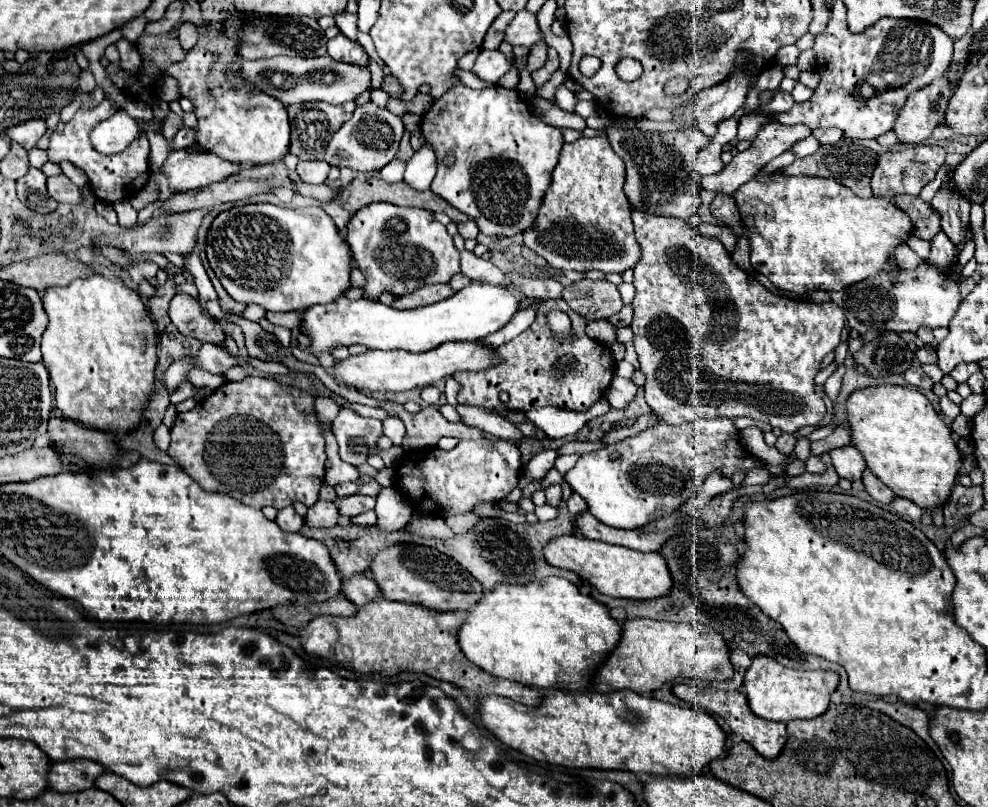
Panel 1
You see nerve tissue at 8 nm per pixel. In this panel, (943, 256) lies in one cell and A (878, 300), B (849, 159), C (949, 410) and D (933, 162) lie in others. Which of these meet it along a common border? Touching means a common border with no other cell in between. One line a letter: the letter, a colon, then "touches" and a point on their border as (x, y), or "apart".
A: touches (939, 266)
B: apart
C: apart
D: apart

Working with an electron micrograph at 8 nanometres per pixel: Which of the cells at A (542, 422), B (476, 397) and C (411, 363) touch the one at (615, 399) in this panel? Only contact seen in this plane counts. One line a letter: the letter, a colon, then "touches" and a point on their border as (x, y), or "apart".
A: touches (607, 401)
B: touches (608, 386)
C: apart

